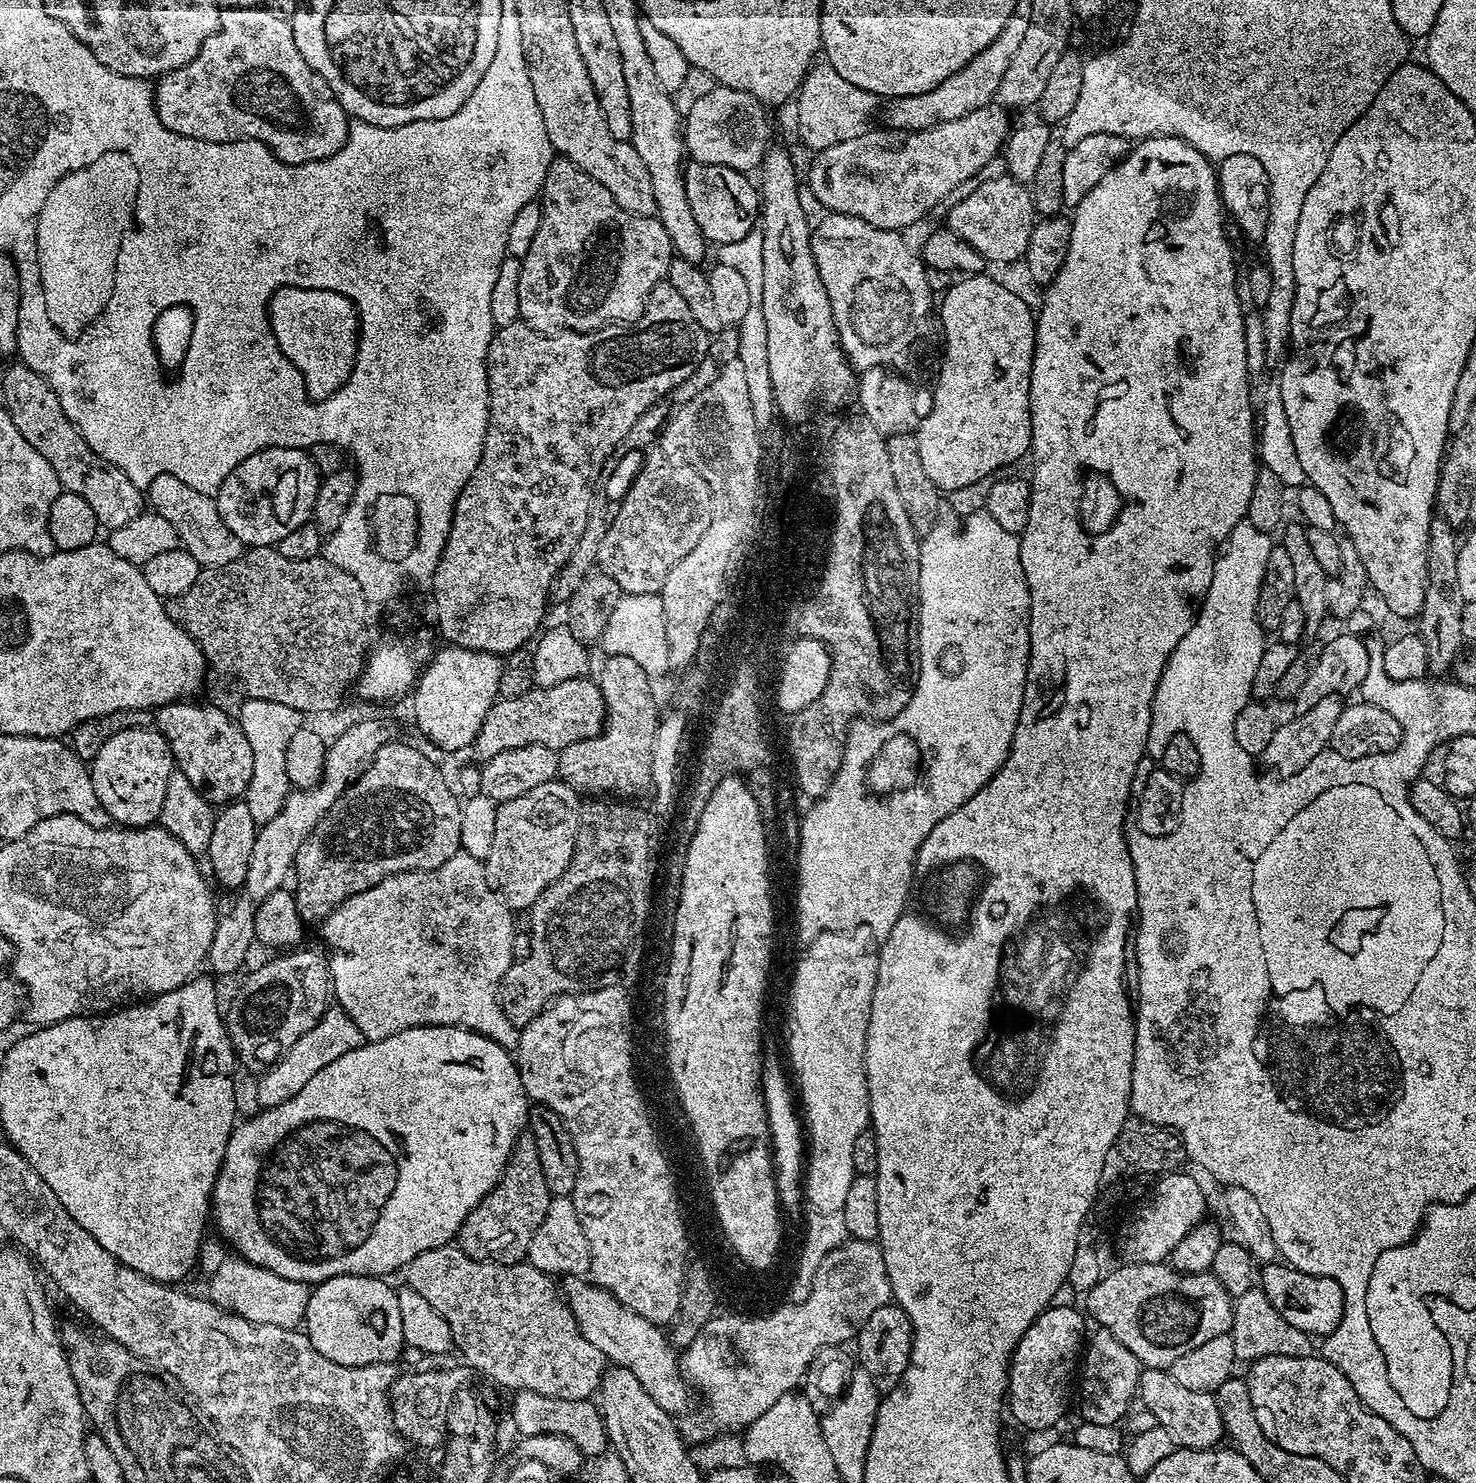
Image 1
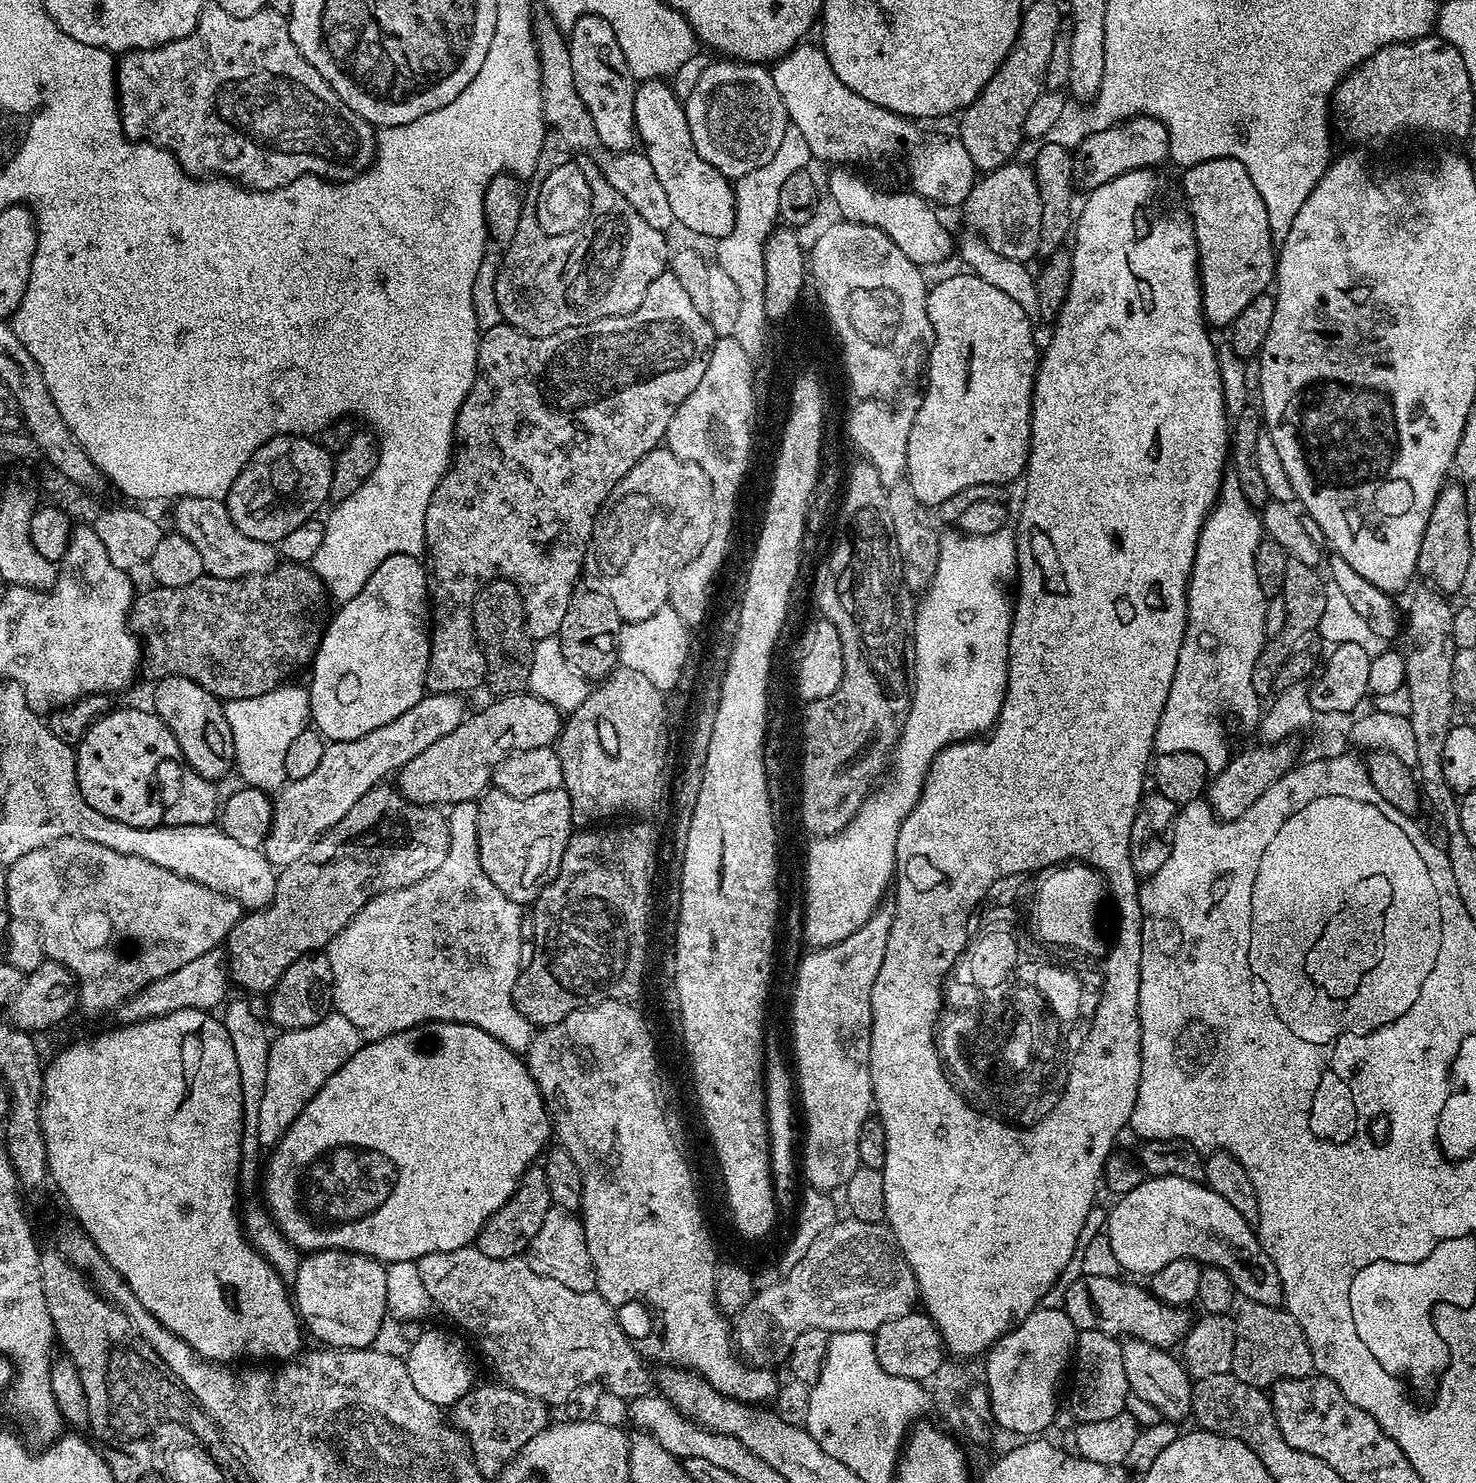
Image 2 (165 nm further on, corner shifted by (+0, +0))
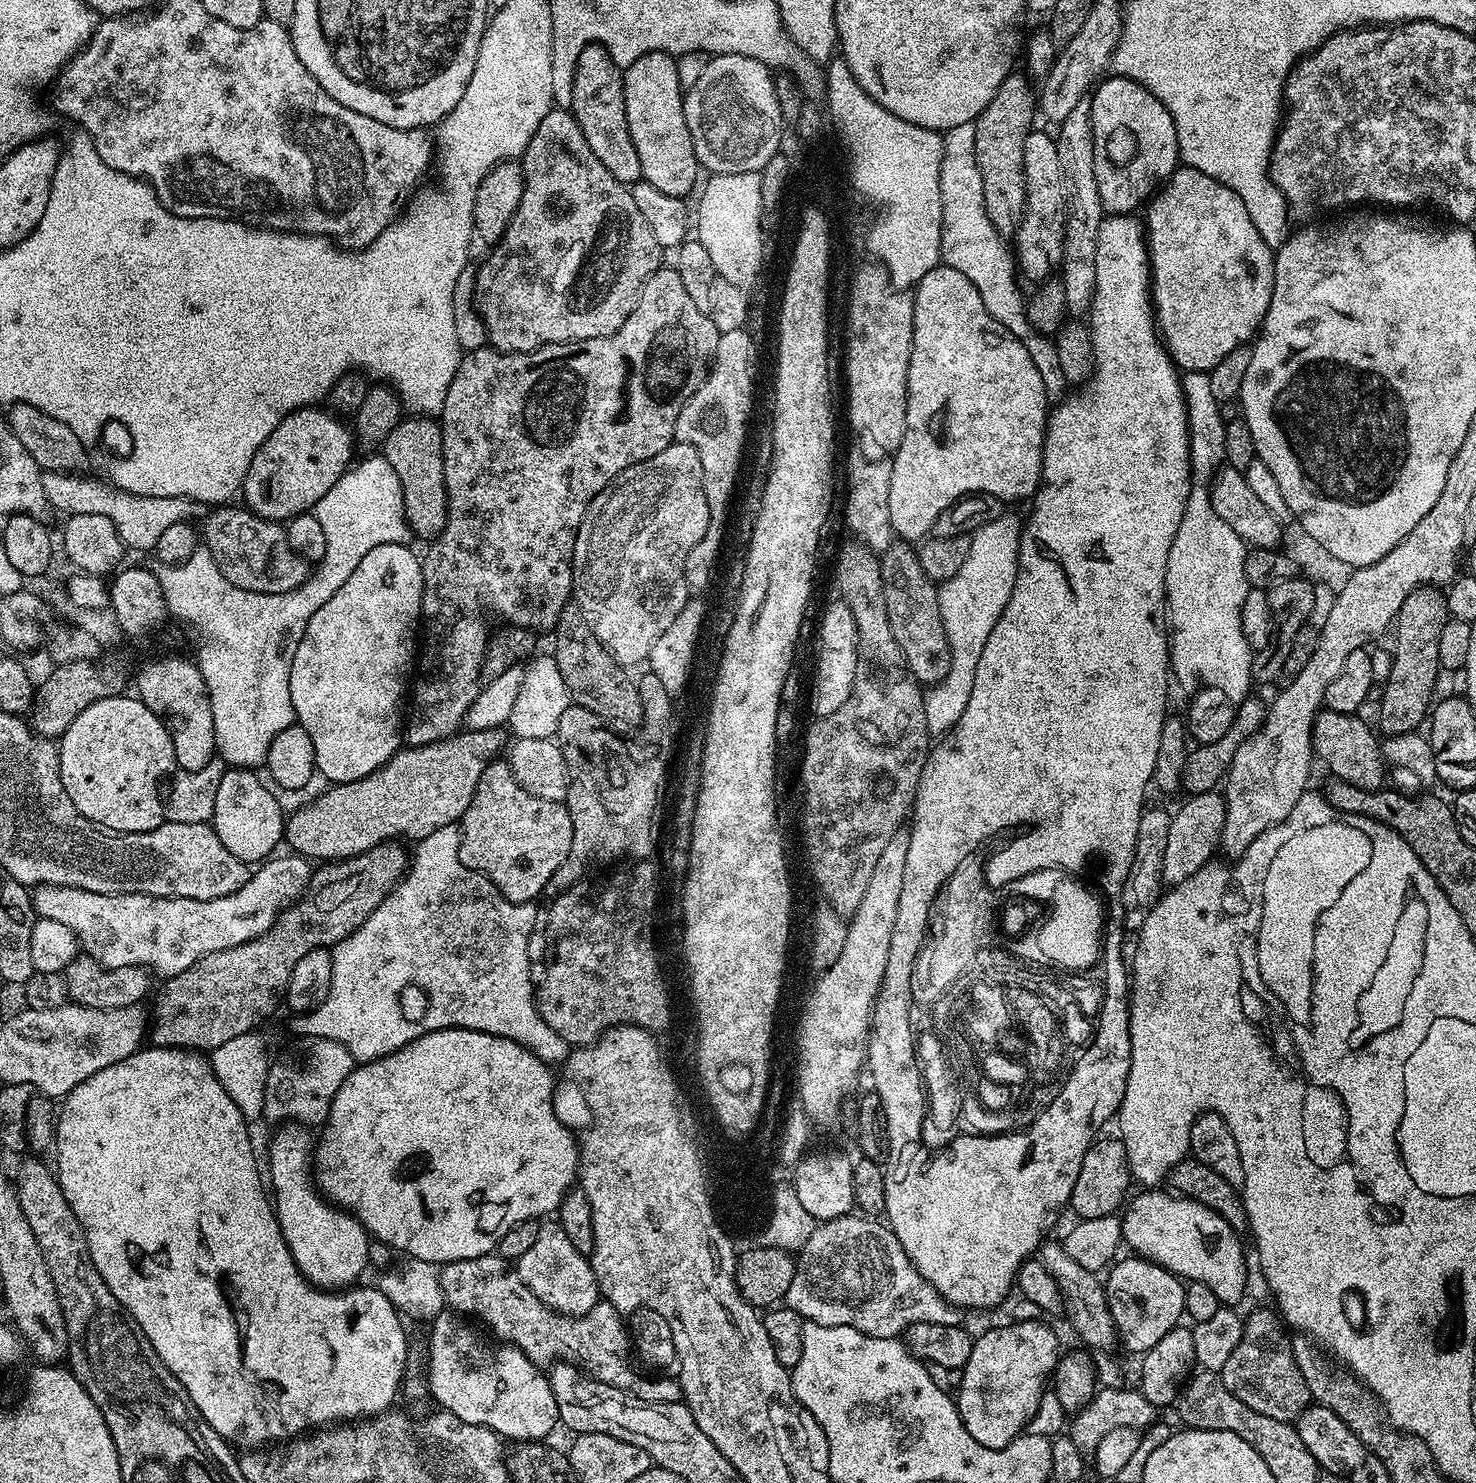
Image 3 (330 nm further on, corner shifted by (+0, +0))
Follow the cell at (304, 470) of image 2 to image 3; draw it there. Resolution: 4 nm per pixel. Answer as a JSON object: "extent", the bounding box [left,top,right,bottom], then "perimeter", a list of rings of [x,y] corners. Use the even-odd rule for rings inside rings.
{"extent":[242,406,354,522],"perimeter":[[[320,406],[299,408],[282,418],[282,422],[278,422],[278,426],[270,434],[270,438],[266,438],[262,446],[258,446],[254,462],[250,462],[250,470],[246,474],[242,489],[242,497],[244,496],[245,500],[243,503],[256,515],[277,522],[287,522],[298,514],[313,511],[317,502],[349,471],[353,463],[354,432],[349,425],[347,428],[343,423],[347,424]]]}

